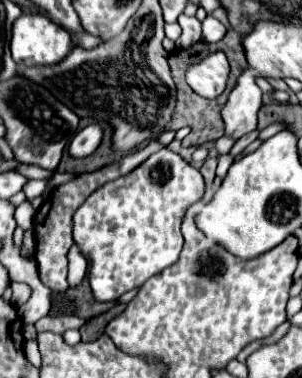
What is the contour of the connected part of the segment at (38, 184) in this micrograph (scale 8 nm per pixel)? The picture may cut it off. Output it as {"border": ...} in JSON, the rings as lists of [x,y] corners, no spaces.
{"border":[[[31,179],[31,183],[29,185],[25,185],[25,195],[29,197],[29,199],[35,199],[35,197],[41,197],[43,195],[43,191],[45,191],[45,187],[47,187],[47,181],[37,181],[37,179]]]}

